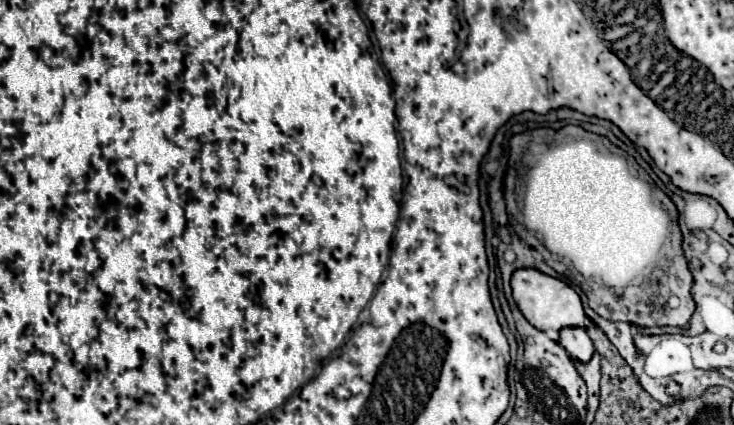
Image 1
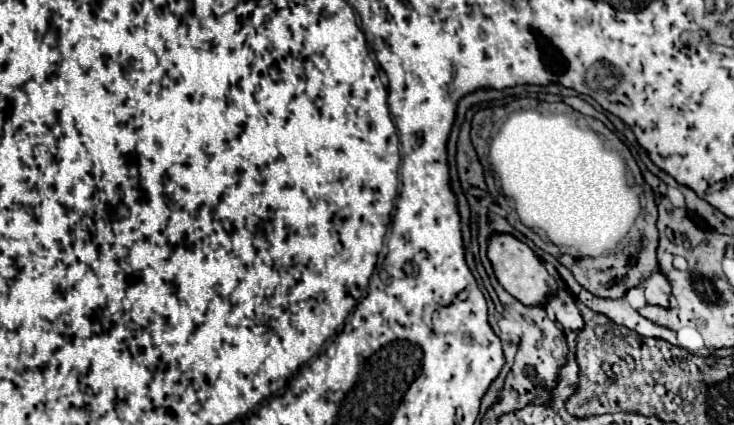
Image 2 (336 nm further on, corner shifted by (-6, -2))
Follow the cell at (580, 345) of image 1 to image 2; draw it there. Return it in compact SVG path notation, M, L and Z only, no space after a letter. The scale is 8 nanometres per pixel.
M560 288L556 292L556 296L552 296L552 300L548 300L548 310L554 312L556 320L566 328L566 330L574 330L574 332L580 332L584 328L584 320L580 316L580 310L574 302L572 296L566 294L564 288Z

